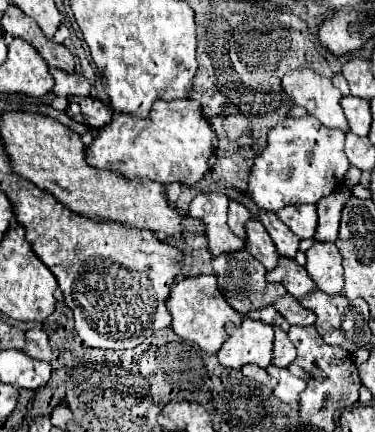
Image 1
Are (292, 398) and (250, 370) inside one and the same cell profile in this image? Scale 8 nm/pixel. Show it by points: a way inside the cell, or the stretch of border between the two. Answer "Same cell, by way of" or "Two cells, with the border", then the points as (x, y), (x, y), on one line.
Two cells, with the border (266, 369), (268, 371), (268, 374), (272, 376), (272, 378), (275, 378), (277, 380), (276, 387), (273, 389)

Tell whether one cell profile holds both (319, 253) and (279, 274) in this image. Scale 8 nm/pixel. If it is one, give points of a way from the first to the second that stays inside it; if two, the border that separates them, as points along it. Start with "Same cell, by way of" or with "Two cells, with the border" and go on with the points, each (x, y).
Two cells, with the border (305, 266), (306, 270), (308, 271), (308, 274), (310, 275), (310, 278), (312, 278), (317, 287)

